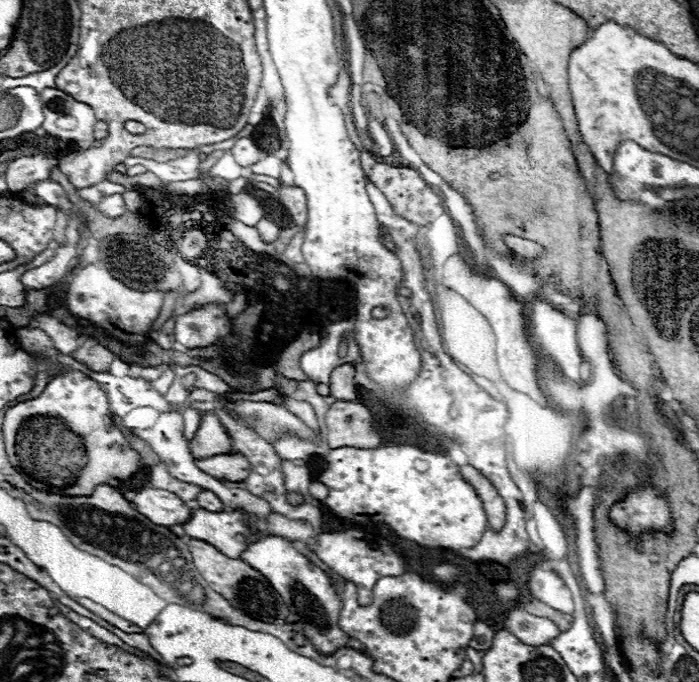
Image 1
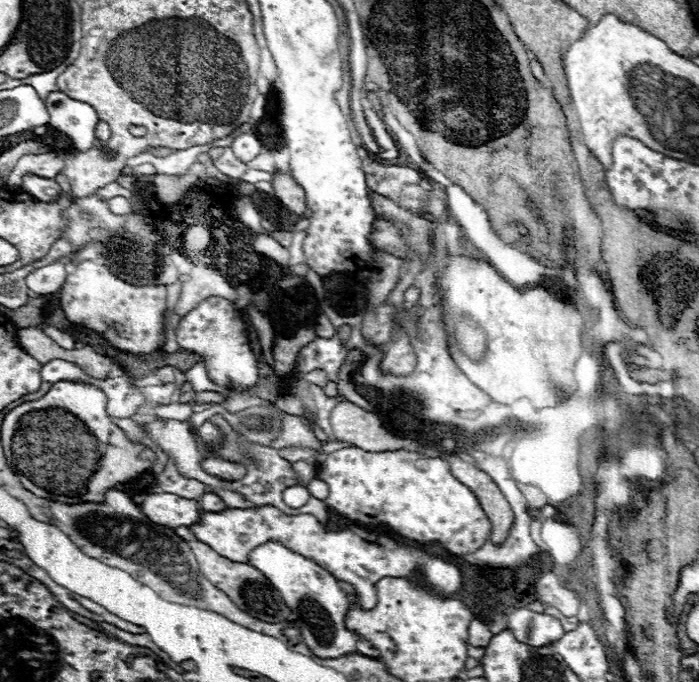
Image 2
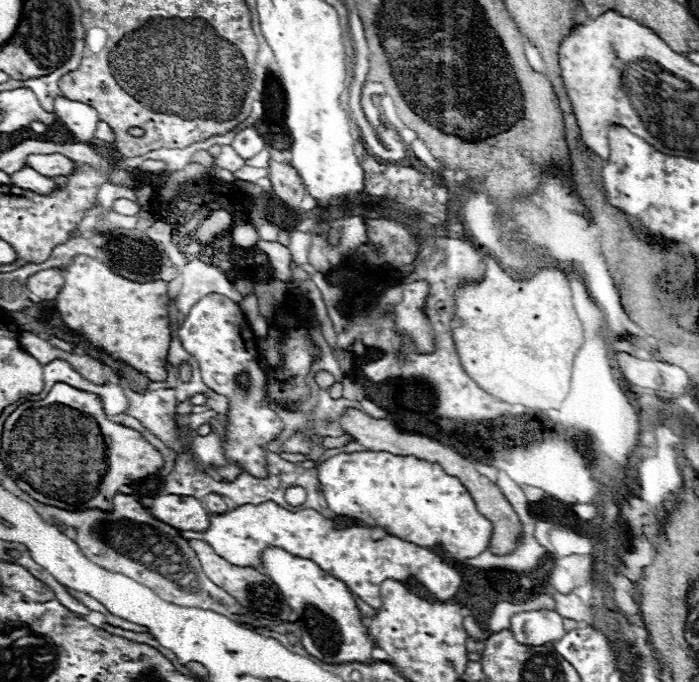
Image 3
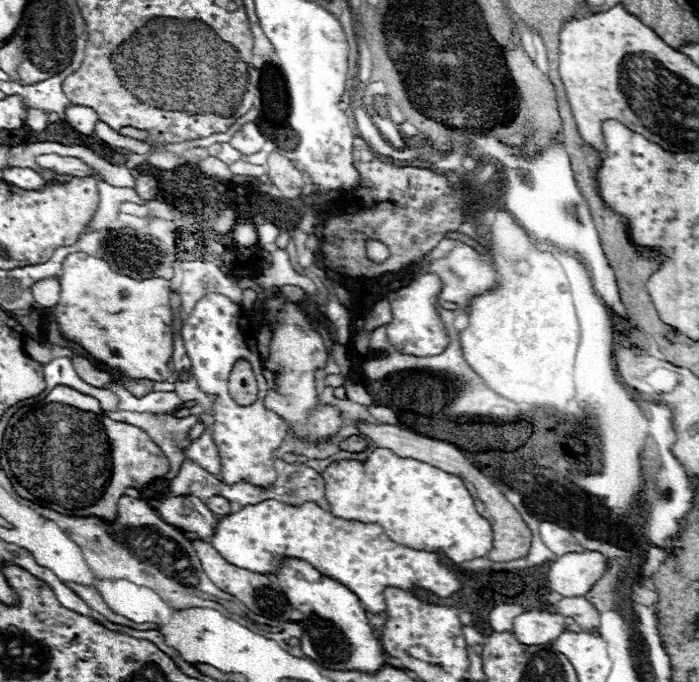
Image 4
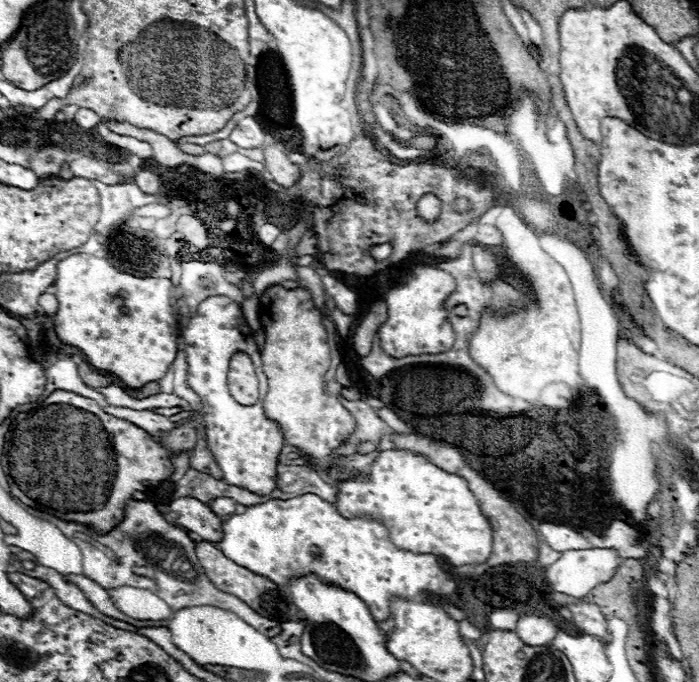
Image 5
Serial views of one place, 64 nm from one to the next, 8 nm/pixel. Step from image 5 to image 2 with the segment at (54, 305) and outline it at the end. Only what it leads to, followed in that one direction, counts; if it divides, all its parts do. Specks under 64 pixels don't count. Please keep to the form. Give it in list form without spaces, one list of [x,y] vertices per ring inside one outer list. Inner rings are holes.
[[[54,262],[44,268],[38,268],[26,276],[26,286],[34,294],[54,294],[62,288],[66,280],[66,264],[64,262]]]

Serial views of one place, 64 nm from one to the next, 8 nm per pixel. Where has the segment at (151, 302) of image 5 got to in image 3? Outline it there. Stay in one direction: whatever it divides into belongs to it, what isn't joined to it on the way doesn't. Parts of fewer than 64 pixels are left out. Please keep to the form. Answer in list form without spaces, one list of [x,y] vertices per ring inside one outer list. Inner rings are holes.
[[[76,256],[66,266],[64,286],[56,298],[56,308],[60,310],[64,324],[74,332],[84,334],[94,348],[102,348],[114,360],[124,360],[132,368],[144,372],[150,380],[166,378],[164,364],[172,338],[166,282],[132,282],[90,256]]]

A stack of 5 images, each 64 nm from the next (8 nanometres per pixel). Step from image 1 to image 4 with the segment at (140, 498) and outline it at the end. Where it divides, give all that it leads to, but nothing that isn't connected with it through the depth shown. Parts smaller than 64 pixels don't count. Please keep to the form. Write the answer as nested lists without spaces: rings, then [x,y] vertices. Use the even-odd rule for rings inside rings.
[[[196,496],[164,498],[154,506],[154,510],[170,526],[176,526],[184,532],[196,532],[200,538],[208,538],[210,534],[214,534],[218,522],[216,514],[210,512],[208,506]]]

